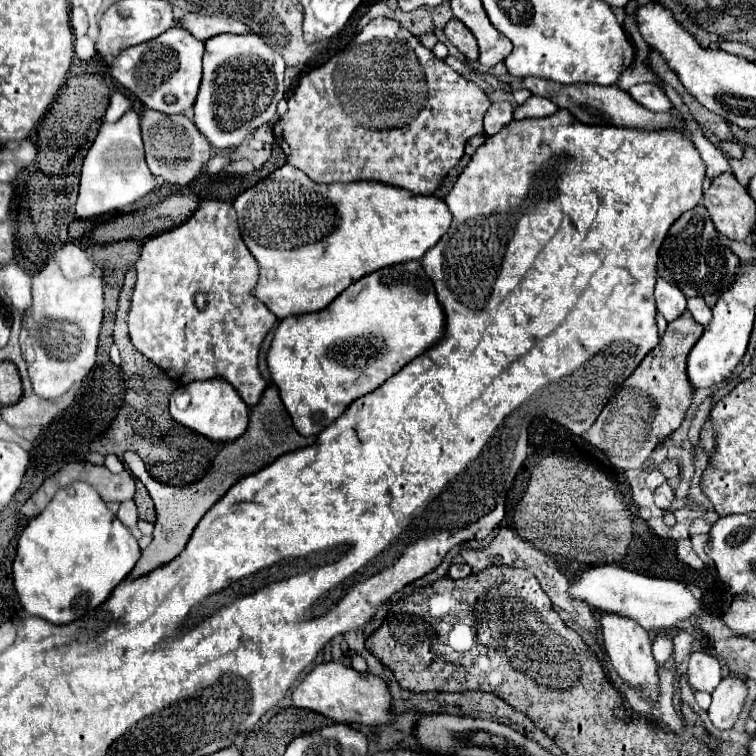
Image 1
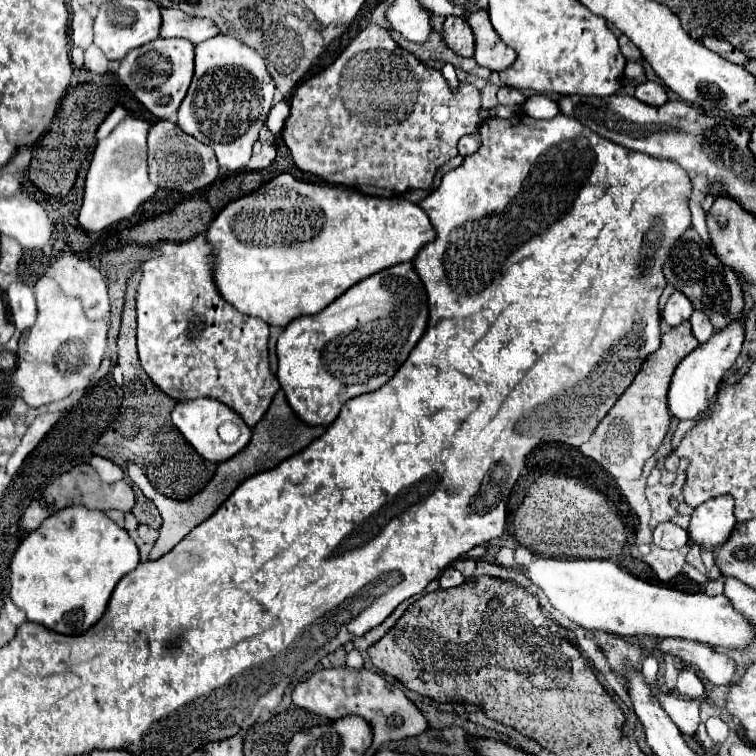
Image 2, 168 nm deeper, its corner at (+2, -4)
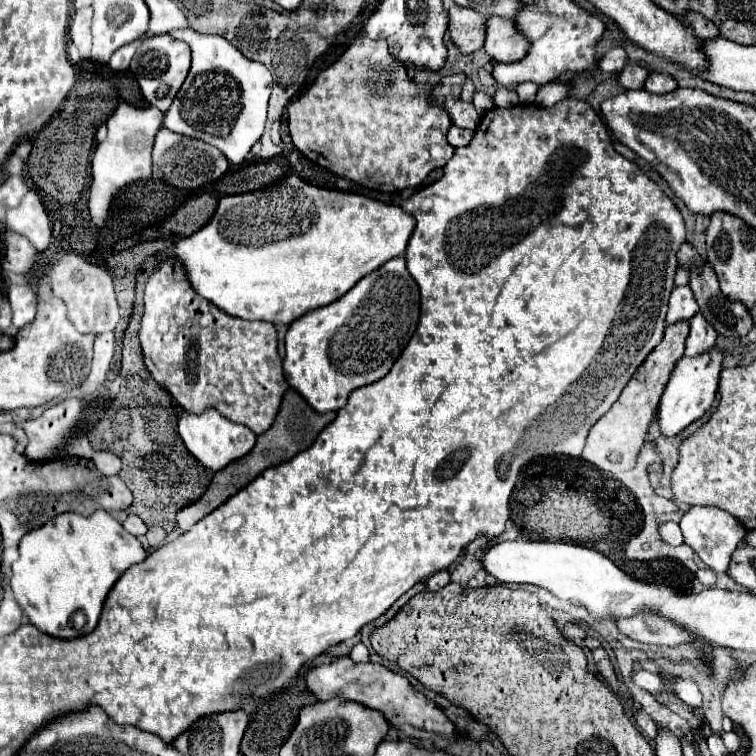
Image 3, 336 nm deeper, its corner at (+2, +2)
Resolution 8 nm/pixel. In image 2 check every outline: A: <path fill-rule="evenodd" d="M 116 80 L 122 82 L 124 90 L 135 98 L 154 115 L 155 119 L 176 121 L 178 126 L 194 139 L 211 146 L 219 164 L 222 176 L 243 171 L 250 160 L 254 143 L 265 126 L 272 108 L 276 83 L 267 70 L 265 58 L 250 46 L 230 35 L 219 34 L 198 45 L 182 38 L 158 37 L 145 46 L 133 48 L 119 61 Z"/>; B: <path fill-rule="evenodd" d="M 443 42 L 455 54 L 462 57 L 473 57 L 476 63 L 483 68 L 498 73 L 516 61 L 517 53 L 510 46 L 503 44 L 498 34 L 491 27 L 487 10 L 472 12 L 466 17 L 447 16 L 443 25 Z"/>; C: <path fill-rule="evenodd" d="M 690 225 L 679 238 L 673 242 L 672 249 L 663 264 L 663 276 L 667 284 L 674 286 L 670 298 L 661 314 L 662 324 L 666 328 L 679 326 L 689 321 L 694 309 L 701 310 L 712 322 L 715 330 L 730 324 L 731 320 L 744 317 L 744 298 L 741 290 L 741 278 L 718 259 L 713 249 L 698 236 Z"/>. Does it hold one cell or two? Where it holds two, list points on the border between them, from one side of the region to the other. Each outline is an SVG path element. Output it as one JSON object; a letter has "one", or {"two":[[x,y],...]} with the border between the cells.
{"A":{"two":[[195,45],[193,76],[187,92],[179,104],[176,120]]},"B":{"two":[[465,17],[465,21],[473,34],[473,57]]},"C":{"two":[[675,290],[678,289],[695,308]]}}

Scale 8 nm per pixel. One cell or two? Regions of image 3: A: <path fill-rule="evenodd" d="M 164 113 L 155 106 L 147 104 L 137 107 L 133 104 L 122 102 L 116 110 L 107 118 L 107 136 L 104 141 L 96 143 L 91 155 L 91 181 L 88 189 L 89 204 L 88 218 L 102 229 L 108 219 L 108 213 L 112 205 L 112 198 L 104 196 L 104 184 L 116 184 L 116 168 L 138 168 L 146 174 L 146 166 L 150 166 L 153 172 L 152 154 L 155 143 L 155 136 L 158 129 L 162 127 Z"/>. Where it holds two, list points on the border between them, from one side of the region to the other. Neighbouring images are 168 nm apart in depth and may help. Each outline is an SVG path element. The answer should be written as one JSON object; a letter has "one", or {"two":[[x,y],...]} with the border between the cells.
{"A":"one"}

